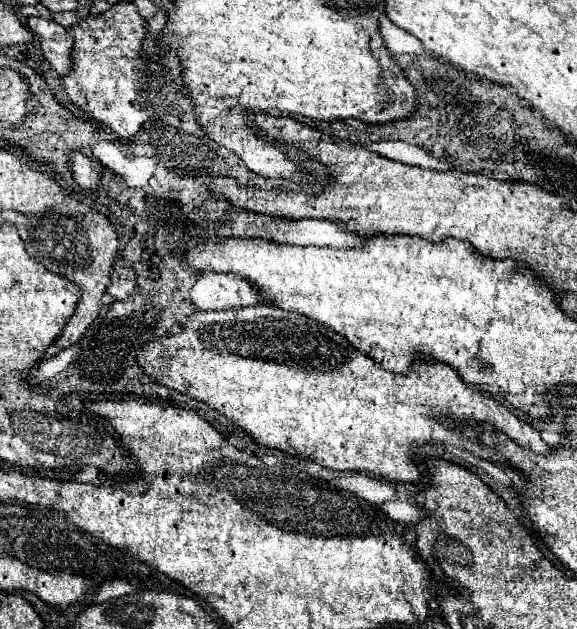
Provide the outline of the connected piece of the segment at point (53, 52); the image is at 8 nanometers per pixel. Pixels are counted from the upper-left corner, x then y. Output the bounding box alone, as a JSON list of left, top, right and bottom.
[26,16,74,76]

